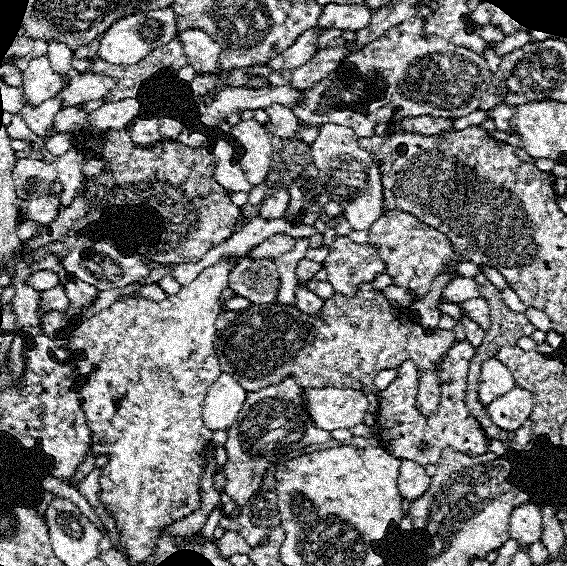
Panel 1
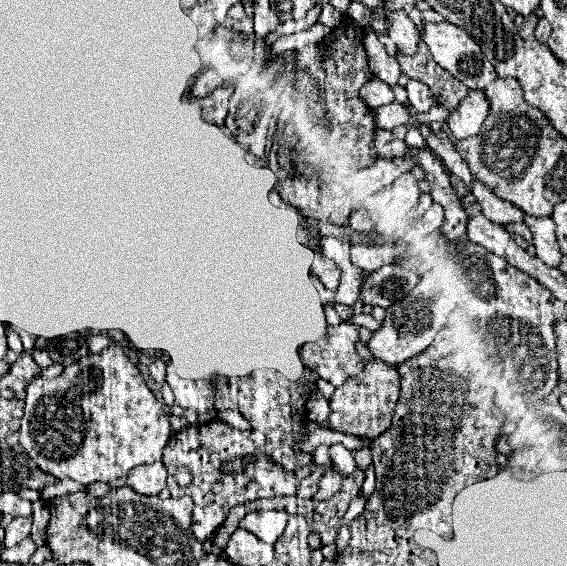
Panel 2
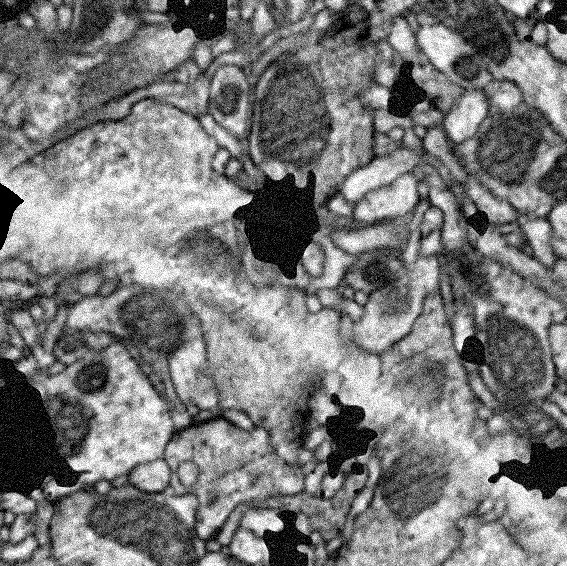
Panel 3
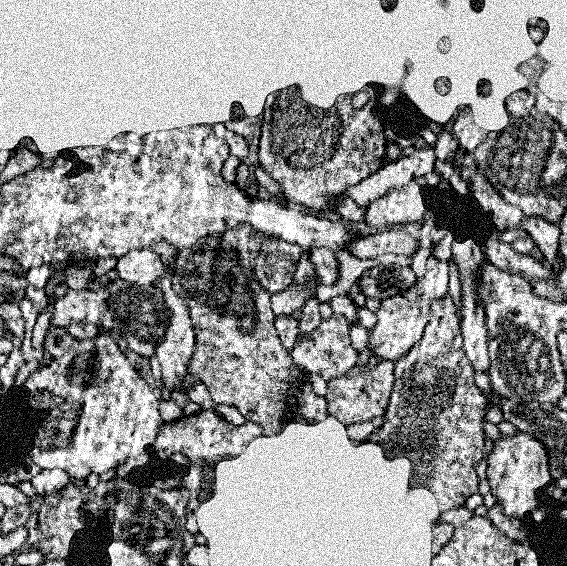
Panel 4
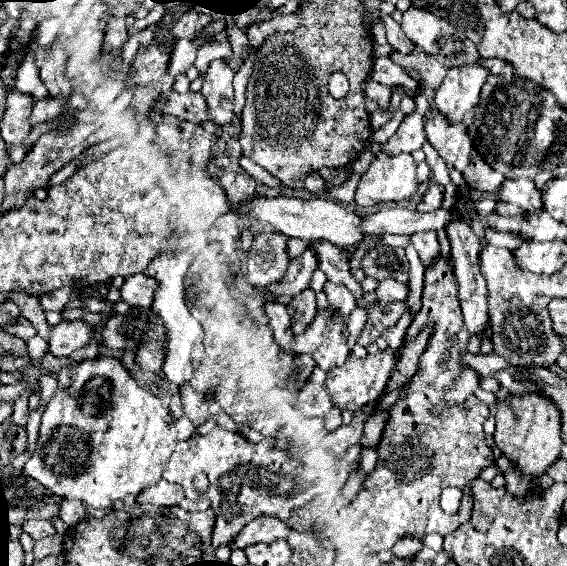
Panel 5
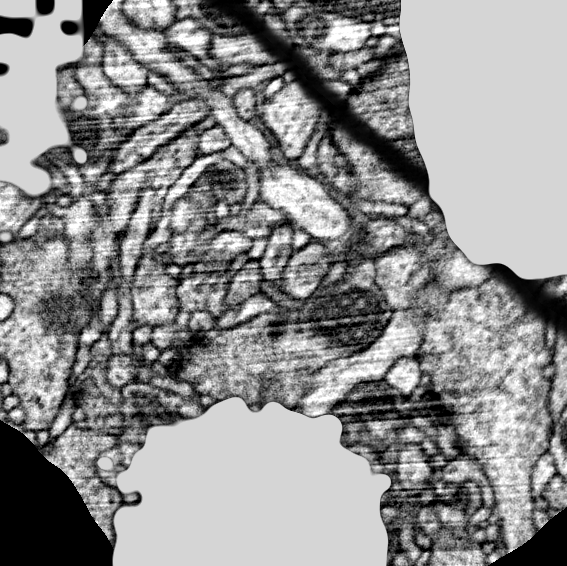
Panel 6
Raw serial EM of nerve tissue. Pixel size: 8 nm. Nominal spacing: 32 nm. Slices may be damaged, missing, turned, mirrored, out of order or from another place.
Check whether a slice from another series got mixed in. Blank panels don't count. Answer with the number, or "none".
none

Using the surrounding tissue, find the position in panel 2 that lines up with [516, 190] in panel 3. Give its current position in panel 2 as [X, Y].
[519, 188]

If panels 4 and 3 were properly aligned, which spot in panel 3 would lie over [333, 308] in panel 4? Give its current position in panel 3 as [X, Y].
[322, 302]

